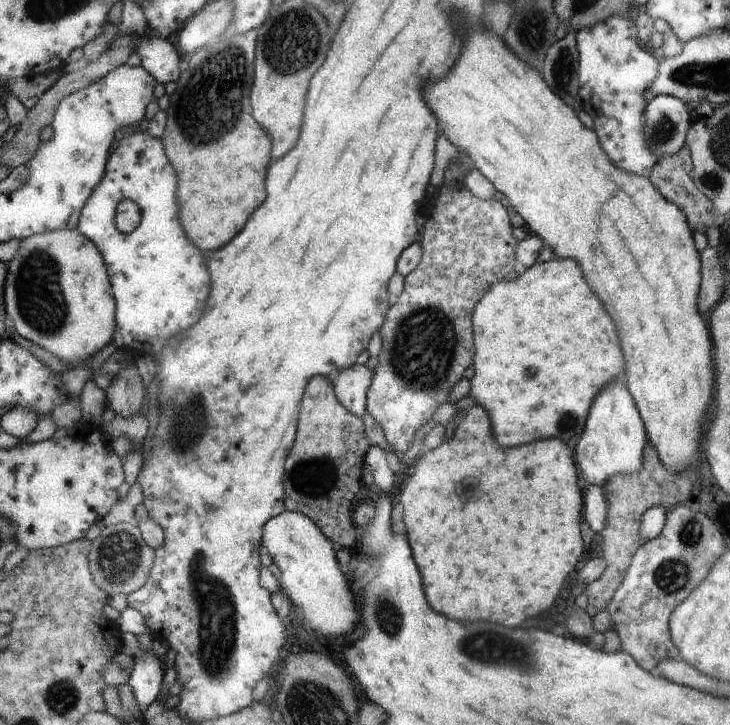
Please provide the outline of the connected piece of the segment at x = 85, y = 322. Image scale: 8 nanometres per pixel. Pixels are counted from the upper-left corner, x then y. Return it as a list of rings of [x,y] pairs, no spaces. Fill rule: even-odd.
[[[78,228],[23,239],[17,256],[7,265],[6,309],[20,336],[72,364],[87,360],[113,340],[116,300],[106,259]]]

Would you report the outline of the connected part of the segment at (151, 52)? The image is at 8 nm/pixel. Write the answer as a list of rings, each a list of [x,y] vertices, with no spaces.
[[[143,36],[138,41],[135,53],[140,56],[141,66],[150,71],[159,83],[164,85],[180,79],[182,71],[179,61],[182,60],[182,53],[175,39],[147,39]]]

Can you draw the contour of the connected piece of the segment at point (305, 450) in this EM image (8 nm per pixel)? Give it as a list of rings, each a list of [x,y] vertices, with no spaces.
[[[323,375],[314,376],[309,382],[306,393],[302,400],[302,412],[300,413],[300,419],[298,424],[298,434],[295,441],[295,446],[291,449],[290,456],[286,460],[286,510],[297,511],[305,516],[309,517],[319,528],[323,531],[323,534],[327,535],[327,538],[331,539],[331,542],[335,546],[345,546],[345,548],[351,548],[353,552],[359,546],[359,536],[361,536],[361,530],[354,523],[354,498],[357,493],[362,489],[365,484],[363,483],[363,464],[366,463],[366,454],[371,444],[366,435],[366,426],[364,420],[356,414],[353,414],[343,403],[337,398],[335,392],[334,382],[332,377],[324,377]]]

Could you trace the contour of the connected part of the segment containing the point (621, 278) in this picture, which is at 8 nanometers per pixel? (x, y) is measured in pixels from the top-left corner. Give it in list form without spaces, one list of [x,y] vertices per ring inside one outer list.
[[[471,30],[467,34],[463,56],[461,56],[459,64],[451,70],[451,74],[445,80],[429,86],[425,92],[427,92],[427,102],[429,102],[431,110],[435,110],[437,118],[439,118],[441,128],[443,128],[441,131],[445,131],[449,140],[474,160],[475,168],[479,169],[495,185],[498,192],[504,195],[505,201],[510,203],[514,211],[523,218],[531,232],[541,237],[547,246],[551,246],[555,250],[556,256],[579,260],[583,272],[587,274],[587,282],[591,282],[591,288],[595,290],[595,294],[599,294],[599,298],[603,298],[607,312],[611,314],[611,318],[615,318],[615,324],[619,326],[623,354],[627,358],[624,380],[638,404],[646,426],[647,438],[650,439],[659,460],[667,471],[679,473],[682,470],[688,470],[689,464],[693,464],[693,460],[697,460],[697,446],[699,446],[699,438],[701,438],[701,420],[713,398],[713,372],[711,372],[709,334],[703,326],[701,316],[695,310],[697,286],[699,286],[699,260],[697,260],[697,252],[695,252],[691,232],[687,228],[683,213],[674,204],[665,200],[651,186],[647,177],[621,172],[609,160],[605,150],[601,148],[597,134],[583,126],[583,122],[573,112],[573,108],[567,106],[561,100],[561,96],[557,96],[557,93],[547,86],[543,76],[533,66],[519,60],[513,52],[509,54],[509,48],[505,46],[505,42],[491,30]]]

